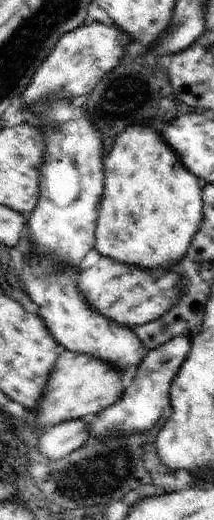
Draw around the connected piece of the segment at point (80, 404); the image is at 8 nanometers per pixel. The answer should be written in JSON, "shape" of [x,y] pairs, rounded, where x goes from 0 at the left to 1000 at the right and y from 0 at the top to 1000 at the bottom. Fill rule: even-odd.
{"shape":[[[304,673],[262,692],[178,788],[140,792],[164,796],[173,819],[229,823],[308,808],[467,794],[537,777],[575,762],[584,748],[575,713],[561,708],[421,681]]]}

